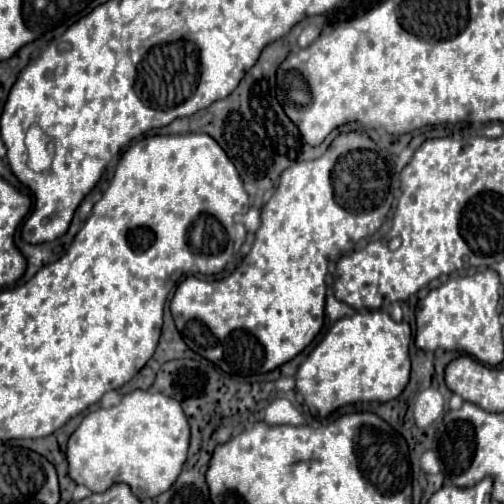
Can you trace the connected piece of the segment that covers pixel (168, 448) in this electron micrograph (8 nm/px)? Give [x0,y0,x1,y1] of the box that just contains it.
[68,390,190,498]

